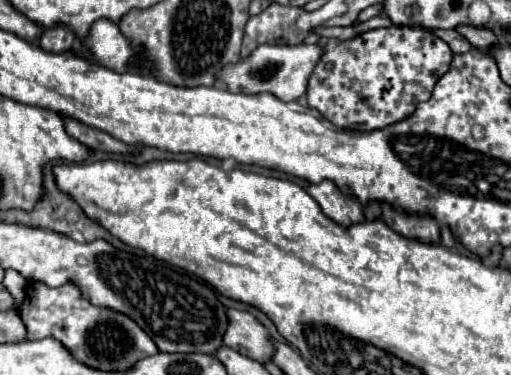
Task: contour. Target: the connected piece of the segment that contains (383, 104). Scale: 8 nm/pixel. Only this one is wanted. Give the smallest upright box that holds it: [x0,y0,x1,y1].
[308,27,452,131]

